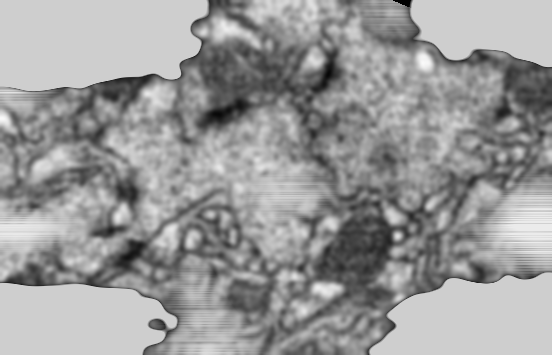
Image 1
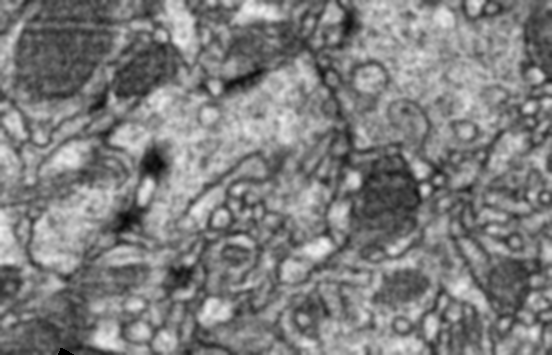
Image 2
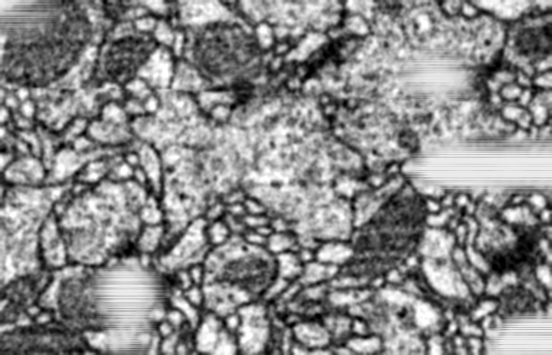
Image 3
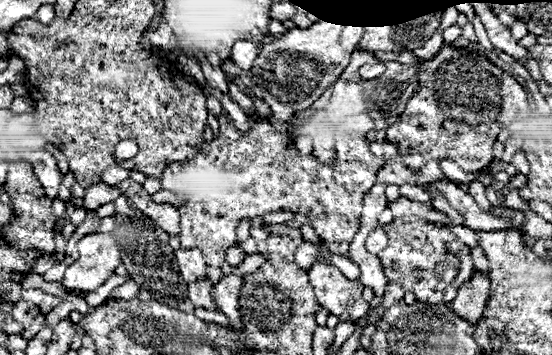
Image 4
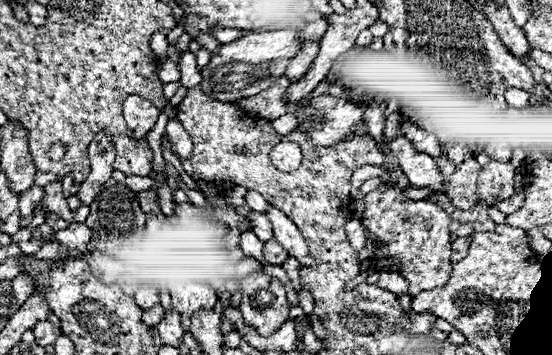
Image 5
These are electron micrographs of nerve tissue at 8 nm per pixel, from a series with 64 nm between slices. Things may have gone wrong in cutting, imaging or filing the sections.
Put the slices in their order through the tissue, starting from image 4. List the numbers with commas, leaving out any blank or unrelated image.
4, 3, 1, 2, 5

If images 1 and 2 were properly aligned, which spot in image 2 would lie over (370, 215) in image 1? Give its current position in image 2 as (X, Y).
(393, 168)

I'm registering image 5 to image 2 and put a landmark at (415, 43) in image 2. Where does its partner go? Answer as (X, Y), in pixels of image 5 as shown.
(97, 65)

